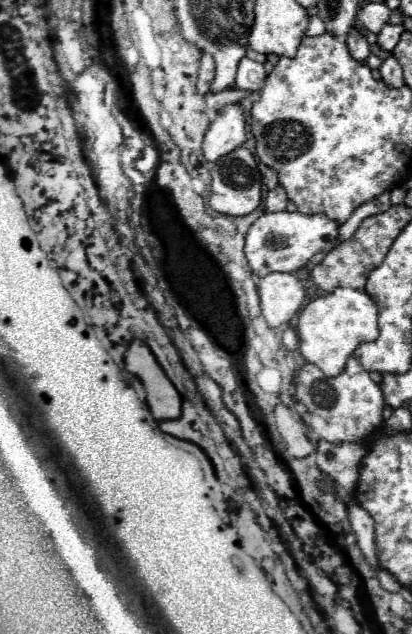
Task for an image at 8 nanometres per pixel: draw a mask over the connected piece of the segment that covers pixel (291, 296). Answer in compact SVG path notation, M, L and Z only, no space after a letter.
M270 273L258 281L262 315L270 327L286 325L302 307L306 291L294 273Z

